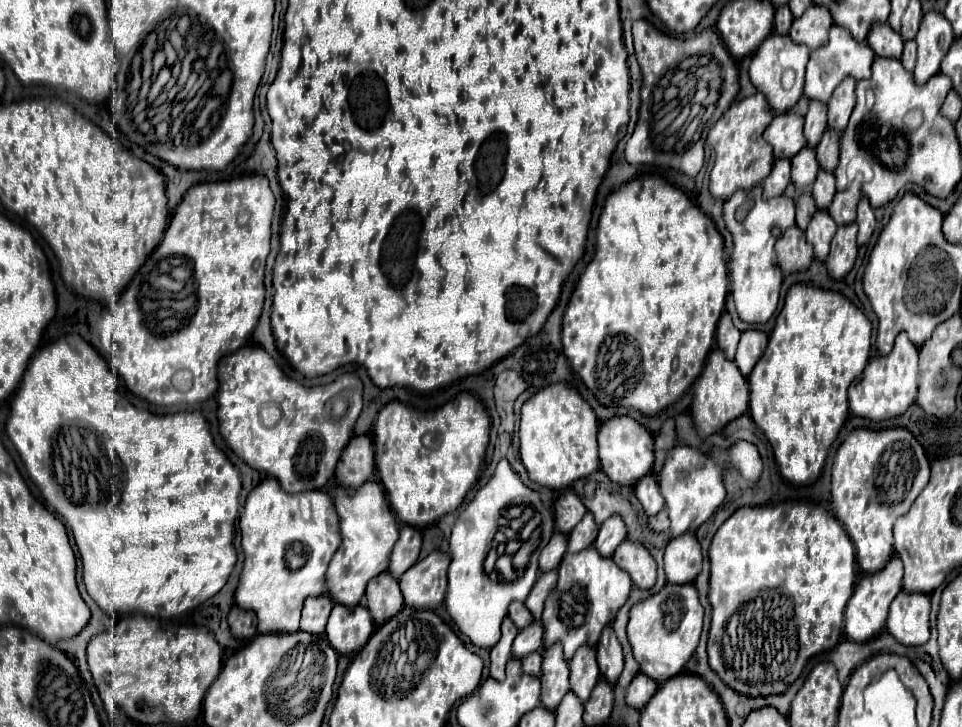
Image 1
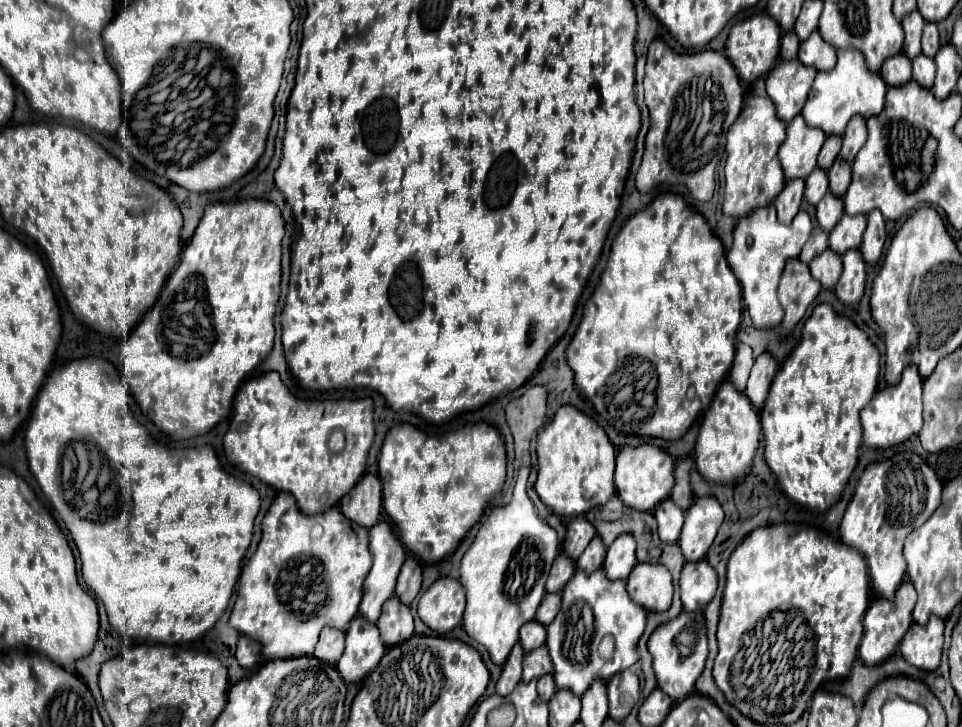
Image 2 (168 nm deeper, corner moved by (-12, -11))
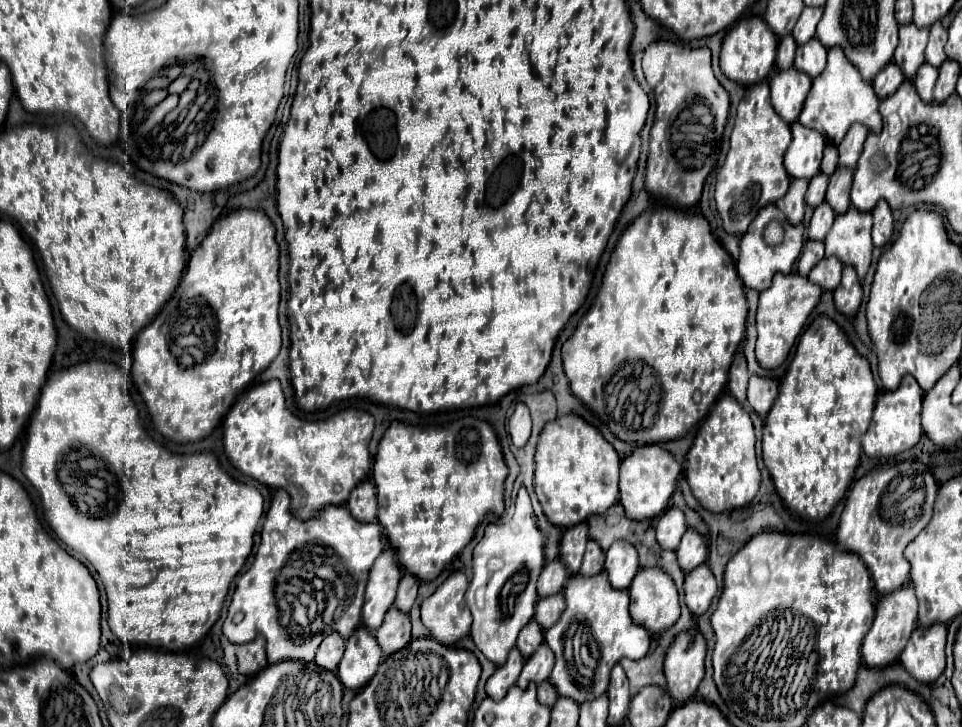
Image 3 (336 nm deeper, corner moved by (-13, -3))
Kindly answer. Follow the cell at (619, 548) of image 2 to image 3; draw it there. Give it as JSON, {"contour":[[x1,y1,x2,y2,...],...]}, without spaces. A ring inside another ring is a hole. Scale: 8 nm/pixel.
{"contour":[[618,539,606,551,606,565,604,567,610,577,610,583,616,589,628,589,636,571,640,569,638,553,628,541]]}

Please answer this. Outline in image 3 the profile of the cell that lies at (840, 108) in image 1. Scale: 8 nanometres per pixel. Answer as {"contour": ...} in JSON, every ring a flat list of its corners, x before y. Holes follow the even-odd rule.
{"contour":[[854,123,854,127,850,127,850,131,846,133,846,139,842,139,842,143,838,145,840,165,846,165,850,169,856,167,860,153,862,153,866,133,868,133,868,129,862,127,862,123]]}

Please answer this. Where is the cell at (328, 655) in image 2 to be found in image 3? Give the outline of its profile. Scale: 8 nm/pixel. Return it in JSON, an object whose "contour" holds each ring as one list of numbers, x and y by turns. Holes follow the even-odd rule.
{"contour":[[332,631,320,643,320,647,316,651,316,663,324,669,336,671,338,661,342,659,342,653,344,653,344,637,338,635,336,631]]}

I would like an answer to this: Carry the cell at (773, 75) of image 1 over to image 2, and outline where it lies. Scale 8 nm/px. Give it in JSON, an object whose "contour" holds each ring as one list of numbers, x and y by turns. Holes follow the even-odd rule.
{"contour":[[781,61,767,75,767,93,777,107,779,119,789,123,795,115,801,113,815,75,817,71,813,71,813,67,805,67,799,61]]}

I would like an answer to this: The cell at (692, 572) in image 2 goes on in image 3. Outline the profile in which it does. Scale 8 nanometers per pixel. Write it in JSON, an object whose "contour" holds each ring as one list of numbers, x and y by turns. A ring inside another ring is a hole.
{"contour":[[706,563,698,565,694,571,690,571,690,575,686,575,684,591,686,591,686,605,696,617,710,607,712,599,718,593,718,587,716,577]]}

